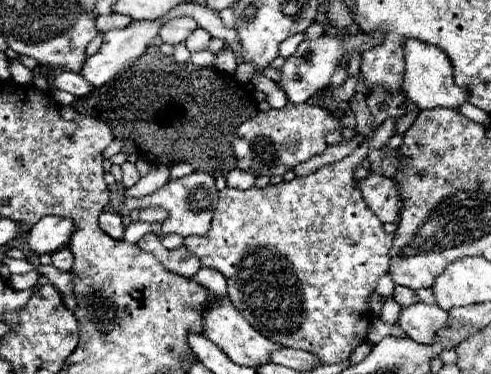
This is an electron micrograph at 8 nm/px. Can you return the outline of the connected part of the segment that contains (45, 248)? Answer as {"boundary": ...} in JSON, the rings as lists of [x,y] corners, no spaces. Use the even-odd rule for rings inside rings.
{"boundary":[[[45,216],[31,226],[27,246],[37,256],[53,254],[57,248],[67,244],[71,232],[73,232],[73,222],[69,218]]]}

